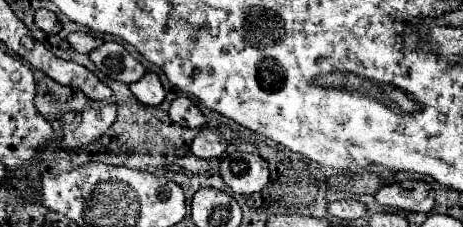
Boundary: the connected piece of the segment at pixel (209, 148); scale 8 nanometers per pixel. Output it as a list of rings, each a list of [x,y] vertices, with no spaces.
[[[201,130],[191,142],[191,152],[199,158],[217,158],[225,152],[225,146],[221,142],[209,142],[205,136],[205,130]]]

